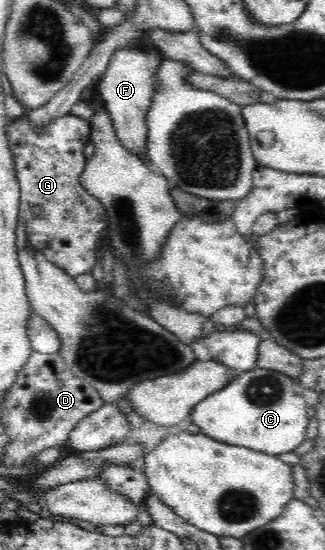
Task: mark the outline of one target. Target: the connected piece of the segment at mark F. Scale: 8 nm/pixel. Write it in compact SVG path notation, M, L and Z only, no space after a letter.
M120 47L113 51L107 71L100 77L100 83L98 83L98 93L104 101L104 108L108 110L108 116L112 120L120 144L128 152L141 157L146 164L149 164L146 155L146 120L153 95L156 93L152 81L152 74L155 71L150 68L150 63L151 59L146 51L140 51L138 47L136 49Z

